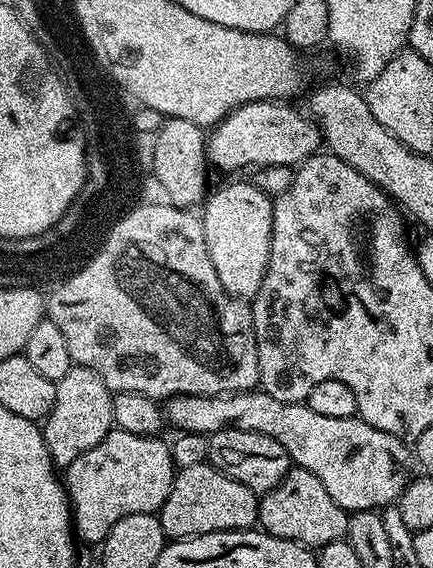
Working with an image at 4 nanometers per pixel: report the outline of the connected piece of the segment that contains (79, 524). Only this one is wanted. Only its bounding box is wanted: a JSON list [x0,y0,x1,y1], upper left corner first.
[62,429,177,545]

